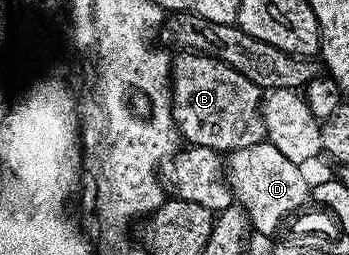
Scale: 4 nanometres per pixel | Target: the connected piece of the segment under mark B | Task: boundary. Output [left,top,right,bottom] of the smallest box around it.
[170,52,264,152]

